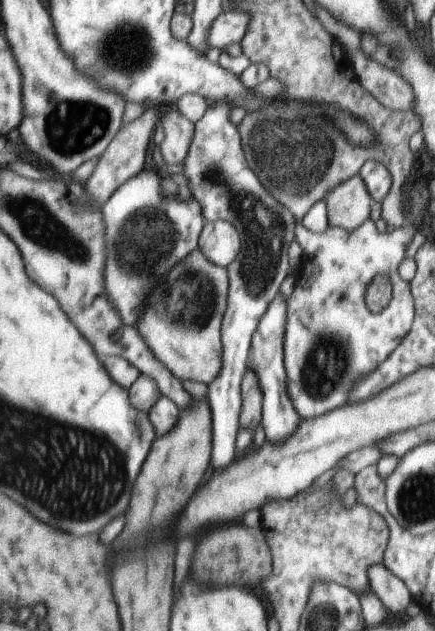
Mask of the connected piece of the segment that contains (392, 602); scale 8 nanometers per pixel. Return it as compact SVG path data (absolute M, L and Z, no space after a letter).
M379 563L369 567L368 578L371 580L370 590L393 615L399 615L403 611L408 612L407 607L415 602L407 585L385 565Z

